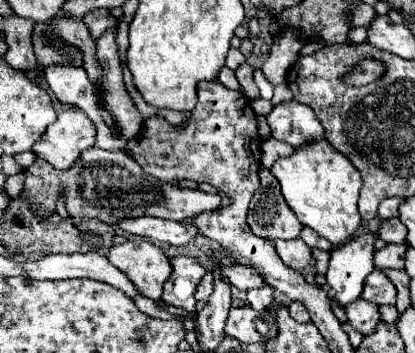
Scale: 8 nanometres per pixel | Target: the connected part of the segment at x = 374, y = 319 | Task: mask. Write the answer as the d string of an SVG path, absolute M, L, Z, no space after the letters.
M360 298L354 304L348 304L344 310L348 316L348 324L352 328L356 328L360 334L368 336L376 330L378 320L380 320L380 310L376 304L370 304L370 302Z

